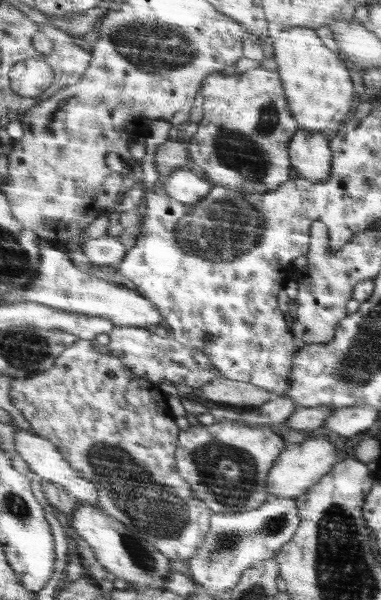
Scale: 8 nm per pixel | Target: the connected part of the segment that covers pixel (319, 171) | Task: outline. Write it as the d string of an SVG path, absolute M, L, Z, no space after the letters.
M298 129L289 144L289 158L298 175L314 183L329 179L332 168L332 140L320 131Z

